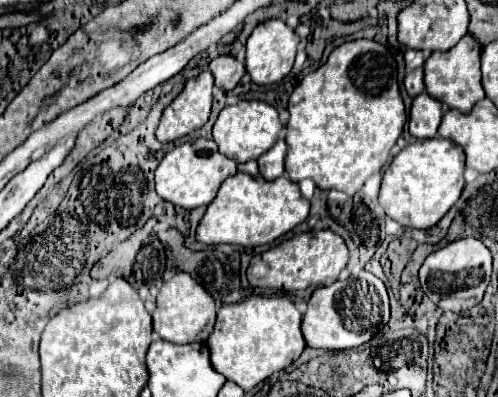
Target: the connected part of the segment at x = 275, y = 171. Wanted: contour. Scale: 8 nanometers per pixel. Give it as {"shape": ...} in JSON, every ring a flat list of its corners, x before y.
{"shape":[[278,138,276,144,258,158,260,174,262,174,266,180,274,180,274,178,280,178,280,176,284,174,286,150,288,150,286,140,284,140,284,138]]}

